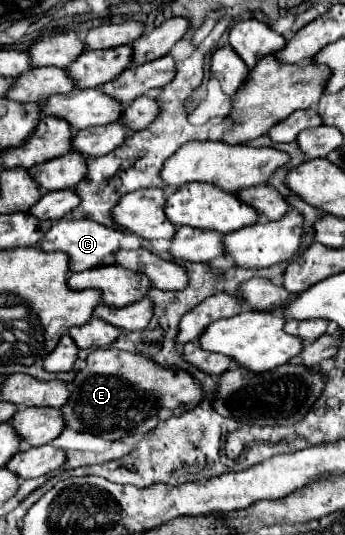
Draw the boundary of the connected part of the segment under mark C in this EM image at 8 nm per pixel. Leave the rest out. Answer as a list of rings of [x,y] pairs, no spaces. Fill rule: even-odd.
[[[59,219],[53,223],[53,227],[47,231],[47,235],[43,237],[43,241],[37,245],[43,251],[63,251],[69,257],[69,271],[87,271],[105,263],[111,263],[109,257],[115,255],[115,251],[119,249],[119,241],[125,233],[121,233],[119,229],[111,229],[111,227],[103,227],[95,221],[69,221],[69,219]]]

